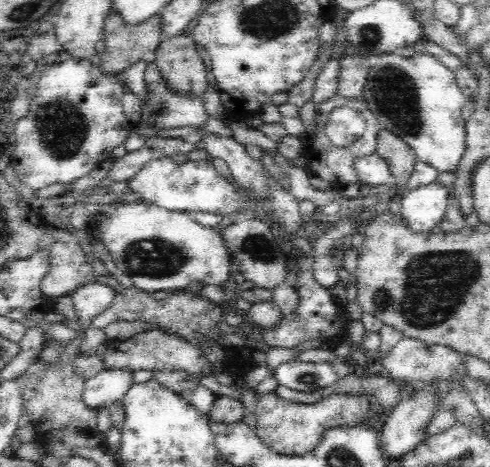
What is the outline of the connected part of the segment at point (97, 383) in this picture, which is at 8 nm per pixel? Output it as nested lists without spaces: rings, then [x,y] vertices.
[[[105,368],[86,380],[83,403],[93,409],[108,408],[119,402],[133,384],[132,371]]]

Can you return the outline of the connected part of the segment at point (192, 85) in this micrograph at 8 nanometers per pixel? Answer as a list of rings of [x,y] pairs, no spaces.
[[[189,34],[164,37],[154,52],[165,83],[182,96],[201,96],[207,88],[206,66]]]

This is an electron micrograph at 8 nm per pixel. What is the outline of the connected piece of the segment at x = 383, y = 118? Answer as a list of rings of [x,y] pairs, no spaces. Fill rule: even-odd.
[[[419,47],[416,54],[408,58],[390,52],[374,53],[361,97],[373,112],[381,128],[406,141],[418,161],[433,166],[440,173],[455,172],[465,153],[466,120],[461,117],[461,110],[469,98],[458,87],[454,73],[434,56],[420,51]]]

